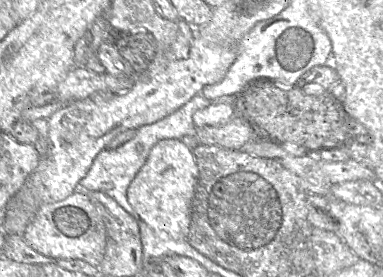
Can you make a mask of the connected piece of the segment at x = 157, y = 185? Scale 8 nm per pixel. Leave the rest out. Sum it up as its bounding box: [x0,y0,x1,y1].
[127,139,198,240]

